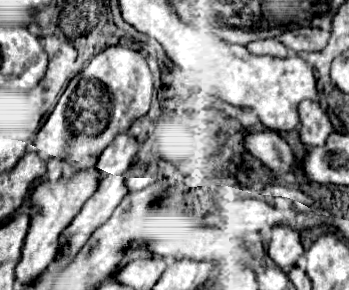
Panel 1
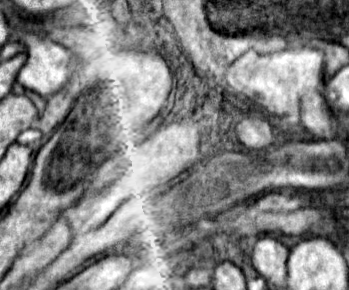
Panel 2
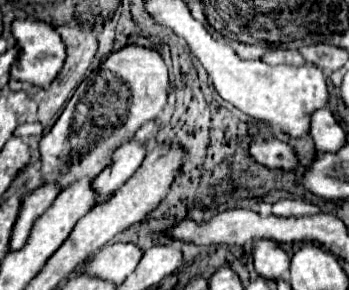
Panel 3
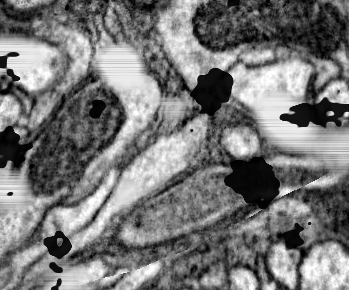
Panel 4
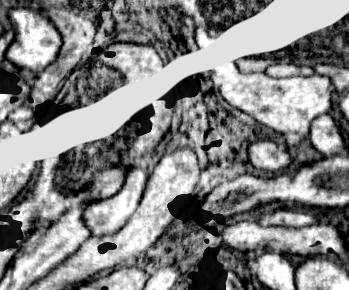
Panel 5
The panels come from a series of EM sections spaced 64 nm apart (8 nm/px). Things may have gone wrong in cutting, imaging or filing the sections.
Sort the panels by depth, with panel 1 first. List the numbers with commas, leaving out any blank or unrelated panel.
1, 3, 5, 2, 4

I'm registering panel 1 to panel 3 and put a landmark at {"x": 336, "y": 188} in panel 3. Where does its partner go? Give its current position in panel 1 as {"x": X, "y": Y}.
{"x": 319, "y": 174}

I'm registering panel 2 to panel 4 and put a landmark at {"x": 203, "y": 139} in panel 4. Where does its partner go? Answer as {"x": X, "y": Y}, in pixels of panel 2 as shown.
{"x": 214, "y": 126}

